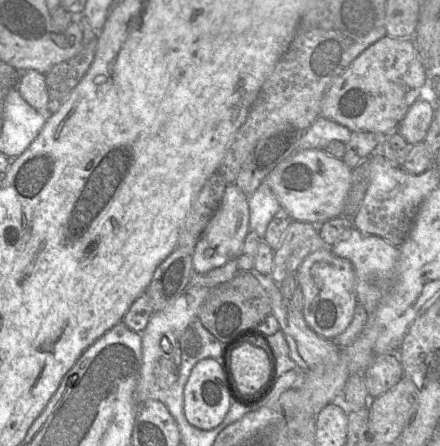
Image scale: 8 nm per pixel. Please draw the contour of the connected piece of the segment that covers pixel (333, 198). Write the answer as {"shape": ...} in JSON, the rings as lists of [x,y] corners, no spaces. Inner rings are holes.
{"shape":[[[305,149],[277,164],[263,181],[293,220],[320,225],[342,215],[351,187],[351,176],[352,169],[342,159],[332,157],[322,149]]]}

